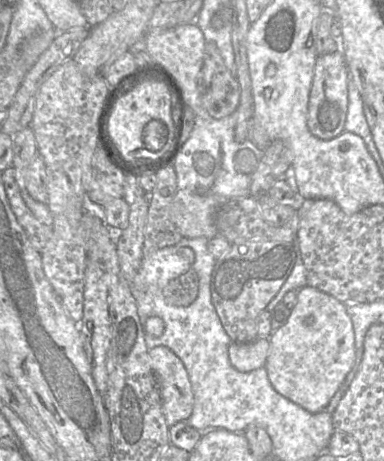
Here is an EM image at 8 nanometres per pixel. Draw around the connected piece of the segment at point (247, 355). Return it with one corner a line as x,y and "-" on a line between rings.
257,337
252,342
232,342
228,347
228,357
236,370
250,372
264,366
269,349
269,338

